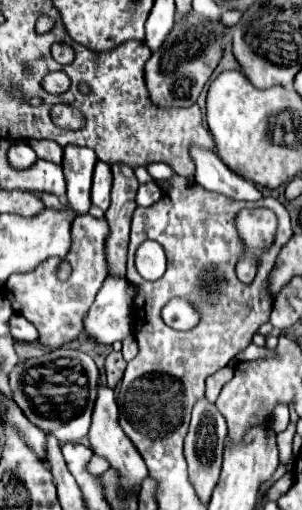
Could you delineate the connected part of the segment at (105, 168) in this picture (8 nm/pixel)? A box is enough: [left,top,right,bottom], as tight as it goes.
[92,161,112,211]

